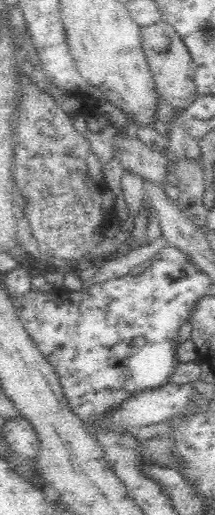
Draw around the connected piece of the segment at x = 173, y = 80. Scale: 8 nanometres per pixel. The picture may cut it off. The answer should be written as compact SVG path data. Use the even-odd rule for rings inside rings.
M160 20L155 24L141 27L141 30L141 46L144 48L143 52L159 97L166 100L170 107L180 112L186 111L186 108L198 98L194 87L194 73L198 65L192 61L182 38L168 22Z

